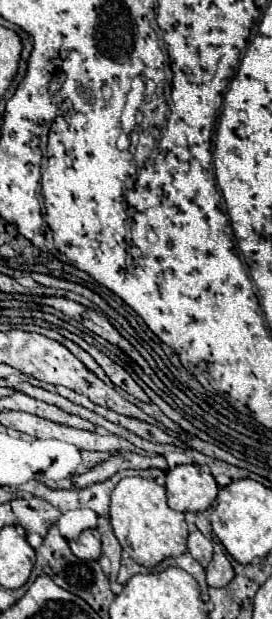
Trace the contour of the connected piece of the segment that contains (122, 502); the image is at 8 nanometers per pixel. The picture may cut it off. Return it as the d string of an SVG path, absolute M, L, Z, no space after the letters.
M123 478L111 494L111 526L121 548L141 566L153 568L161 560L179 556L187 550L187 522L181 512L167 506L165 488L147 478Z

